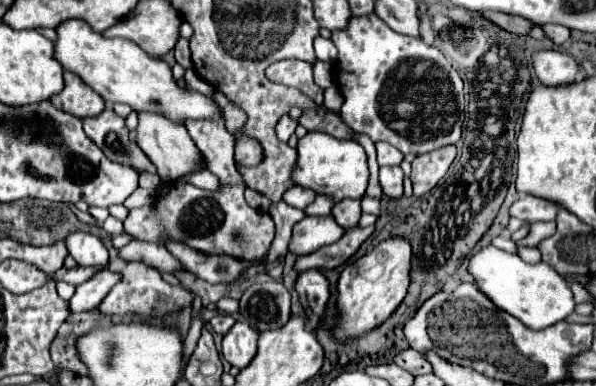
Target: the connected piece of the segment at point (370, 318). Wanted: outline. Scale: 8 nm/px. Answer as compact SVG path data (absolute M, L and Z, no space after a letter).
M390 237L378 243L372 251L348 263L338 279L338 309L340 323L334 329L336 337L346 343L352 337L364 335L366 331L378 327L392 315L392 311L402 303L410 285L412 267L412 245L406 237Z

